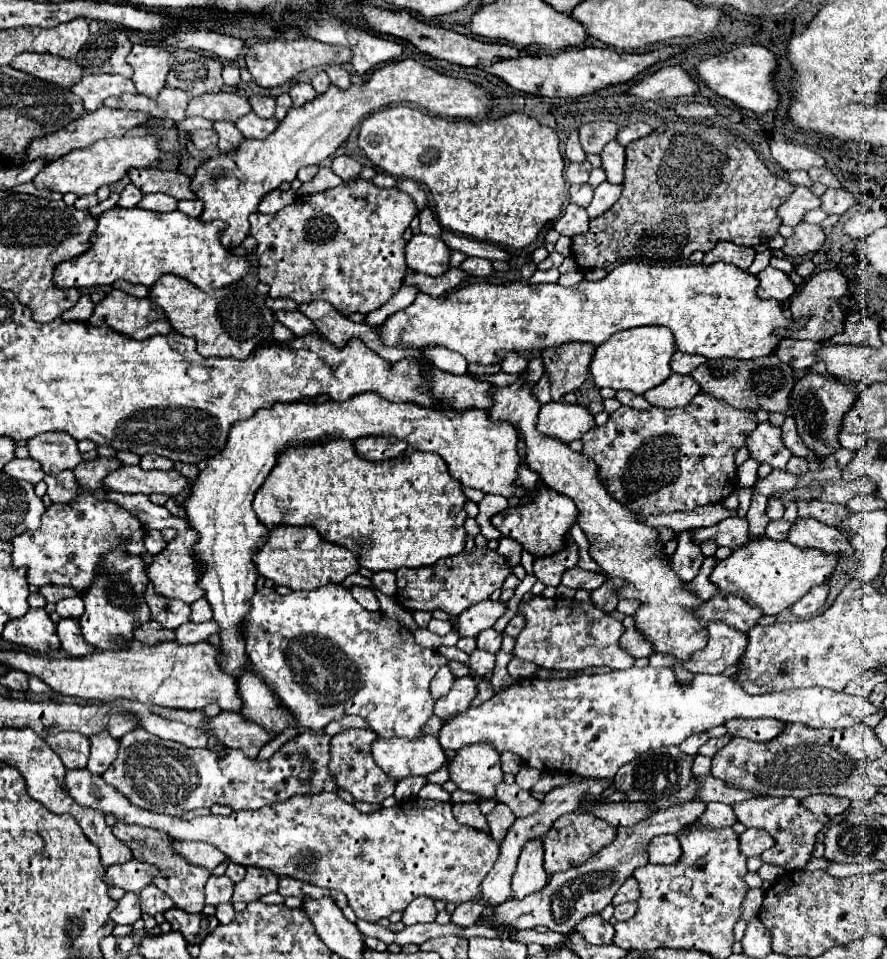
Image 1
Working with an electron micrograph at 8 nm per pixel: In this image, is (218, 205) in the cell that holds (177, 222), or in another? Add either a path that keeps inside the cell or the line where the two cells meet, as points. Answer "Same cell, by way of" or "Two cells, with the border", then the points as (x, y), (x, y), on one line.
Two cells, with the border (199, 218), (202, 222), (221, 220), (223, 223), (225, 223), (225, 230), (222, 232), (221, 235), (221, 243), (225, 249), (231, 250)

